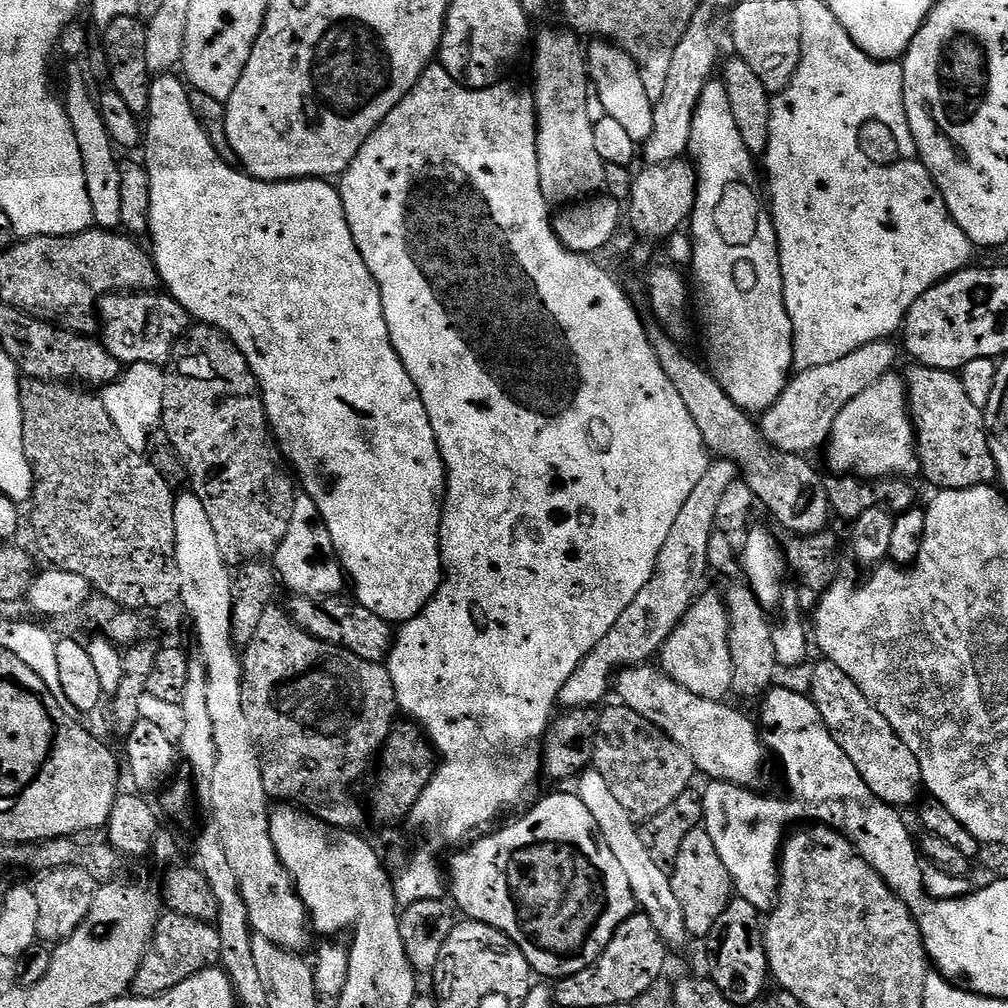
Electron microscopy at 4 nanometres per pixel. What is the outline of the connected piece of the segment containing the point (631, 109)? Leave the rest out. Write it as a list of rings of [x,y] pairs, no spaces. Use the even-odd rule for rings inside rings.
[[[599,38],[587,45],[588,79],[594,89],[595,99],[602,102],[603,115],[614,118],[638,142],[646,141],[654,130],[653,100],[646,94],[646,86],[642,86],[642,74],[638,74],[638,66],[630,54],[626,54],[617,44]]]

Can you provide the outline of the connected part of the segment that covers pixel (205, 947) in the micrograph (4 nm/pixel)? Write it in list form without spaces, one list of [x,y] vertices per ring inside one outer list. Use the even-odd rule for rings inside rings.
[[[161,918],[156,924],[150,950],[138,966],[138,974],[130,989],[133,997],[161,996],[174,986],[186,982],[194,974],[214,968],[220,962],[220,936],[211,923],[183,918]]]

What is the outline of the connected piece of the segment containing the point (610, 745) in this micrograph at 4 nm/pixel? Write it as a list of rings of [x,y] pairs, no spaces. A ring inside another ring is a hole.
[[[619,702],[613,704],[613,708],[599,713],[591,767],[606,778],[614,798],[618,798],[618,803],[632,815],[633,820],[643,822],[654,818],[654,814],[662,814],[666,806],[689,791],[693,787],[692,779],[697,779],[698,773],[690,754],[686,754],[678,742],[642,718],[642,714],[625,708]]]

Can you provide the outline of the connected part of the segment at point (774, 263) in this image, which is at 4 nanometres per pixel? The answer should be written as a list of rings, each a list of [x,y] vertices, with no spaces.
[[[712,78],[704,85],[700,97],[696,103],[696,109],[692,115],[692,129],[690,130],[690,142],[687,155],[696,169],[696,201],[692,207],[690,217],[690,239],[693,246],[693,260],[690,265],[690,284],[694,289],[694,316],[700,319],[700,328],[704,331],[704,352],[708,355],[706,368],[713,379],[720,384],[726,396],[729,396],[743,412],[749,414],[763,414],[782,394],[782,390],[788,385],[794,372],[792,363],[792,323],[790,314],[786,310],[784,302],[784,283],[782,282],[782,270],[780,269],[780,255],[778,254],[778,242],[776,231],[772,225],[769,209],[760,201],[760,196],[752,187],[756,184],[756,164],[751,152],[746,150],[746,142],[742,142],[742,134],[738,134],[738,126],[734,122],[734,114],[730,110],[730,98],[726,94],[726,86],[723,79]]]

